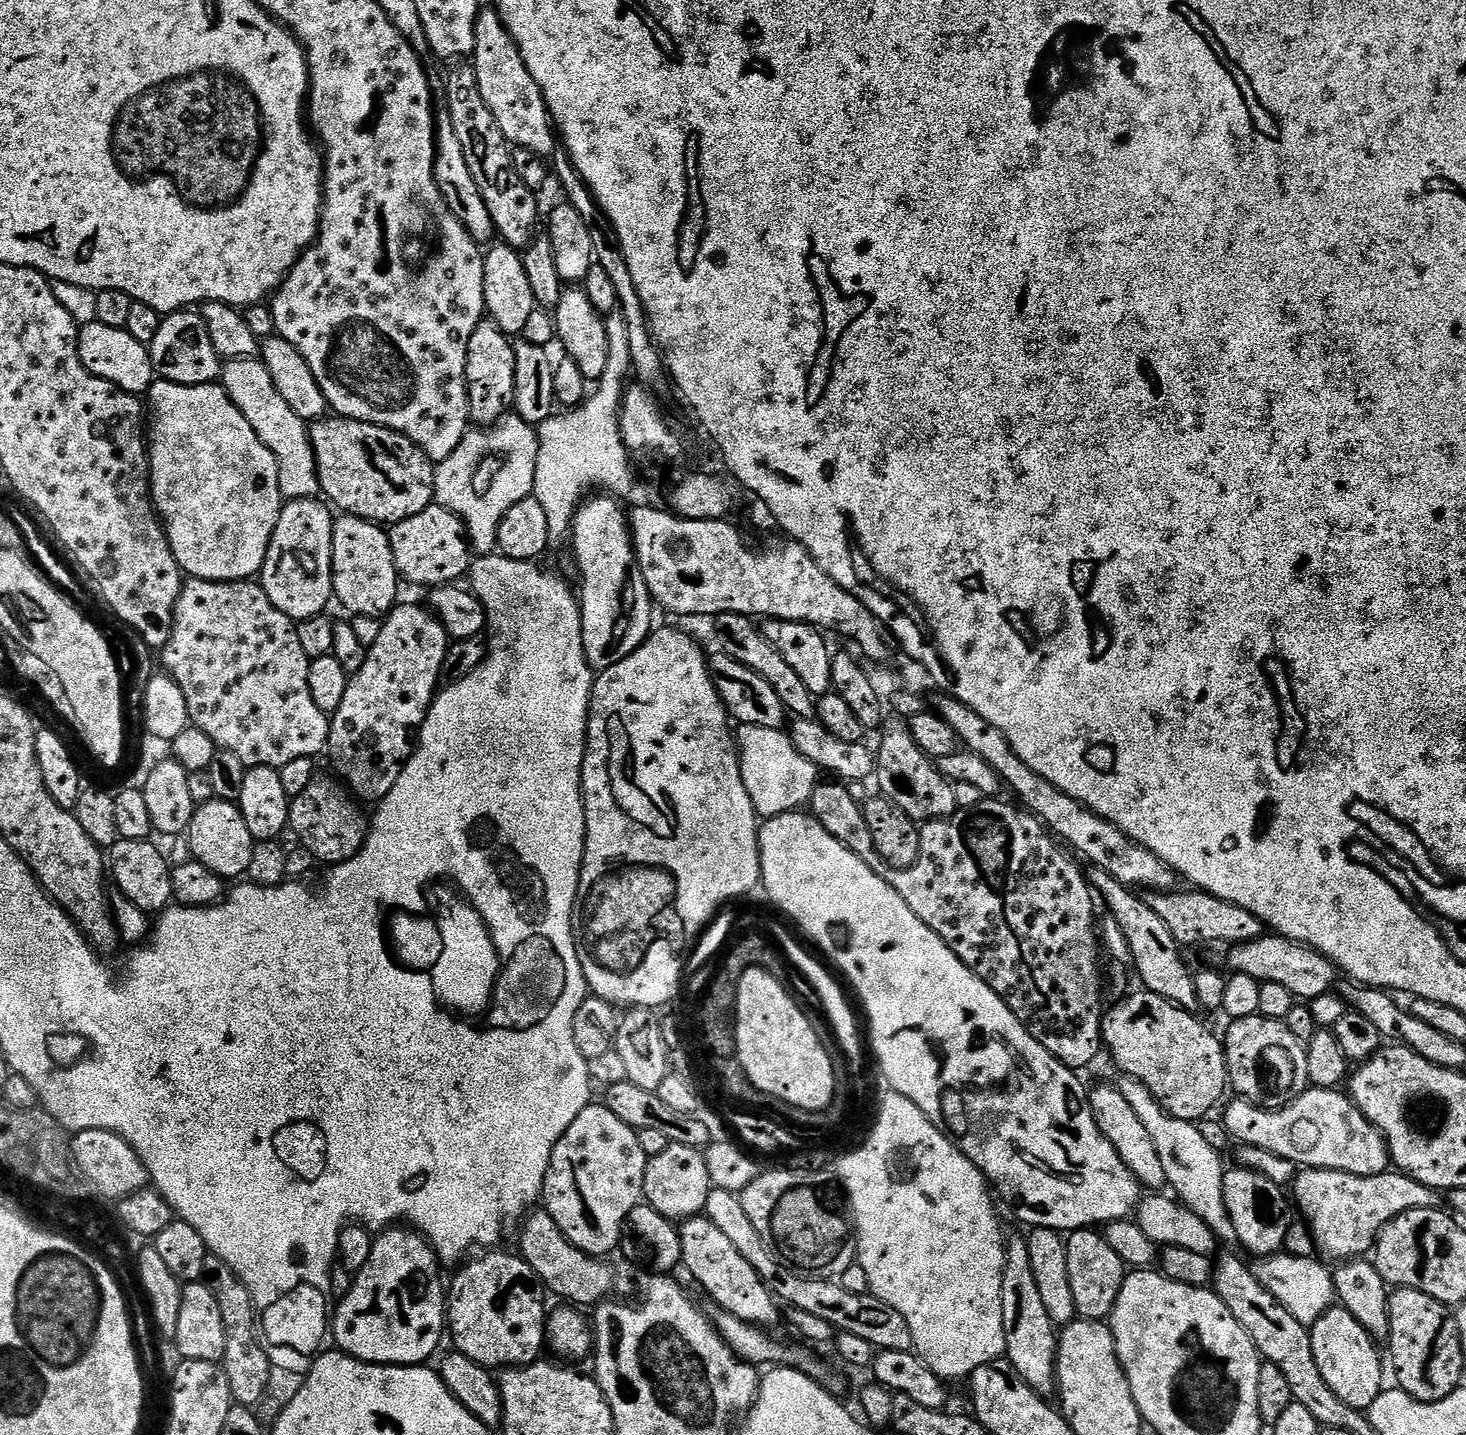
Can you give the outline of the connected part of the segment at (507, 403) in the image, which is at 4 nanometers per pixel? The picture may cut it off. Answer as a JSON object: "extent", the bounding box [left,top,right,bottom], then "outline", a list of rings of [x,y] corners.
{"extent":[466,319,516,426],"outline":[[[491,319],[480,321],[470,338],[470,350],[466,362],[468,383],[468,415],[476,426],[491,426],[502,416],[509,415],[516,403],[514,374],[516,373],[516,349],[513,341],[504,335]]]}

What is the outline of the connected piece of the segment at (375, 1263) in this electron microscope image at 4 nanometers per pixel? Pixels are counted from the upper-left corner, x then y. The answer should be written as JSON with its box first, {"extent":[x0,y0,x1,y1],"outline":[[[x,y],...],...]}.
{"extent":[330,1226,446,1366],"outline":[[[408,1226],[383,1229],[373,1239],[369,1261],[355,1273],[352,1289],[335,1305],[330,1320],[335,1347],[368,1364],[420,1366],[428,1362],[440,1339],[446,1336],[446,1280],[440,1277],[440,1271],[442,1265],[436,1251],[419,1232]]]}

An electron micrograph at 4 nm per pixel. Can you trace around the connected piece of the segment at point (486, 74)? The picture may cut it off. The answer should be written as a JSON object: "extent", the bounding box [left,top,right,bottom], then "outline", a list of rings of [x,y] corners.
{"extent":[472,6,558,158],"outline":[[[488,6],[481,11],[476,20],[474,38],[476,45],[472,56],[478,74],[478,90],[482,90],[482,102],[486,102],[490,114],[494,114],[498,130],[502,130],[509,145],[525,148],[545,158],[551,157],[557,151],[558,136],[554,131],[552,117],[548,114],[544,95],[526,70],[522,54],[495,7]]]}

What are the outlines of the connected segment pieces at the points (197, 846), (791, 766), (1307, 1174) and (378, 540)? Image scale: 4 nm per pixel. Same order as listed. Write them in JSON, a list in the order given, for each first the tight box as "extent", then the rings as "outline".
[{"extent":[186,798,255,881],"outline":[[[219,798],[205,800],[192,816],[186,839],[192,851],[189,852],[191,859],[214,870],[214,874],[224,877],[225,881],[235,881],[247,873],[255,843],[250,834],[250,826],[246,826],[246,818],[242,818],[239,803]]]},{"extent":[734,724,818,817],"outline":[[[740,724],[735,729],[734,735],[740,754],[742,782],[746,782],[746,794],[750,794],[750,802],[757,817],[781,816],[787,812],[803,809],[811,801],[818,783],[818,770],[814,762],[798,754],[787,731]]]},{"extent":[1295,1168,1442,1262],"outline":[[[1310,1168],[1297,1175],[1295,1188],[1295,1207],[1296,1204],[1300,1207],[1303,1223],[1311,1230],[1319,1255],[1329,1256],[1324,1258],[1335,1262],[1367,1257],[1375,1249],[1380,1232],[1398,1214],[1415,1208],[1440,1208],[1442,1204],[1437,1189],[1427,1188],[1399,1170],[1377,1176],[1355,1176],[1329,1168]]]},{"extent":[332,515,398,617],"outline":[[[341,515],[332,526],[332,591],[338,604],[340,600],[353,617],[387,617],[398,603],[396,584],[398,573],[387,531],[371,520]]]}]

